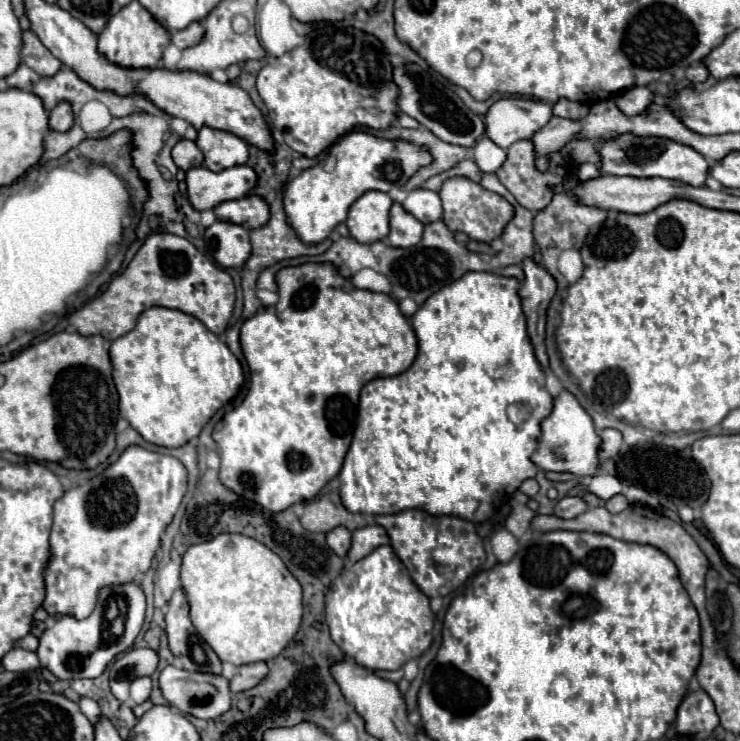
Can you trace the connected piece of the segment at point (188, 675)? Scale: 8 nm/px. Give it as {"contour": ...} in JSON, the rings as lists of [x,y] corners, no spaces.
{"contour":[[[170,664],[160,672],[158,684],[160,684],[162,696],[168,700],[168,704],[174,706],[176,710],[180,710],[182,714],[212,720],[212,718],[218,718],[220,714],[228,712],[230,688],[228,688],[228,680],[222,678],[222,676],[202,674],[202,672],[188,672],[188,670],[182,670],[182,668],[176,668],[176,666]]]}

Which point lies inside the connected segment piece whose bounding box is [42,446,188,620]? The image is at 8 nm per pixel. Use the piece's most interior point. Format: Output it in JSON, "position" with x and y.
{"position":[106,531]}

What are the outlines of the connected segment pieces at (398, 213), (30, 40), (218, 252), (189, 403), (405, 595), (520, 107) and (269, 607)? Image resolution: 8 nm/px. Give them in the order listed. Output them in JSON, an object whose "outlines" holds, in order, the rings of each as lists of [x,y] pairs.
{"outlines":[[[[394,204],[390,208],[390,234],[388,234],[388,244],[390,246],[416,246],[422,238],[424,226],[408,214],[400,204]]],[[[32,30],[24,32],[22,62],[26,62],[26,66],[38,72],[40,76],[52,76],[62,68],[62,62],[52,56],[52,52],[36,38]]],[[[216,220],[210,228],[206,228],[204,242],[208,254],[222,268],[242,268],[252,252],[248,230],[222,220]]],[[[160,306],[144,310],[136,328],[112,342],[110,360],[114,368],[112,378],[120,396],[120,416],[126,418],[146,442],[166,448],[178,448],[196,438],[206,422],[230,402],[244,384],[244,372],[238,358],[216,334],[212,334],[198,318]]],[[[380,546],[366,558],[344,570],[328,588],[325,595],[326,624],[332,640],[344,650],[346,656],[354,658],[360,666],[370,670],[398,670],[408,660],[418,658],[432,644],[434,612],[430,610],[428,596],[408,578],[408,570],[400,558],[396,558],[392,546]]],[[[502,98],[486,114],[486,136],[500,148],[530,138],[552,118],[552,104],[540,100]]],[[[220,534],[208,542],[194,544],[182,558],[180,586],[190,604],[190,618],[196,632],[212,646],[222,662],[234,666],[272,660],[298,632],[302,620],[302,588],[284,562],[262,542],[242,534]]]]}

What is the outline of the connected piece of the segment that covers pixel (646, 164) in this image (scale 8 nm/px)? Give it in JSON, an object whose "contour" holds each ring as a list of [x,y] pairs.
{"contour":[[[622,134],[616,140],[600,142],[602,156],[602,172],[612,176],[634,176],[634,178],[670,178],[680,180],[690,186],[704,186],[710,164],[702,154],[692,150],[690,146],[664,140],[664,138],[638,138],[634,134]]]}

